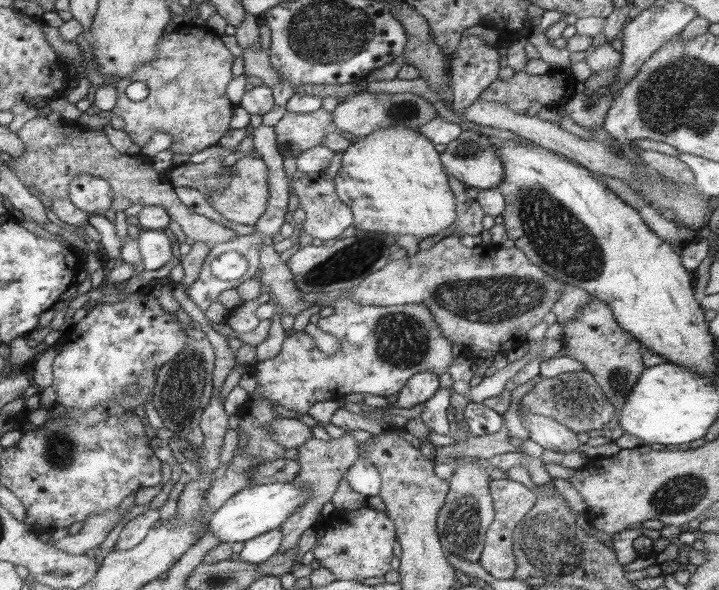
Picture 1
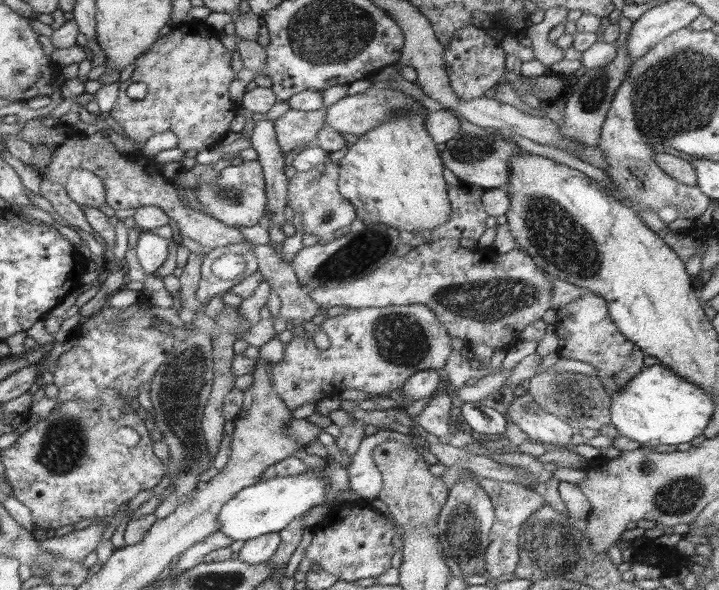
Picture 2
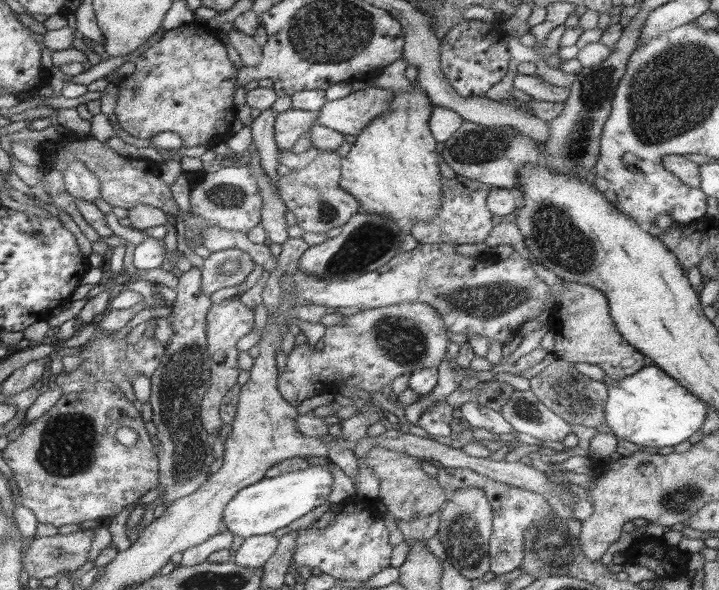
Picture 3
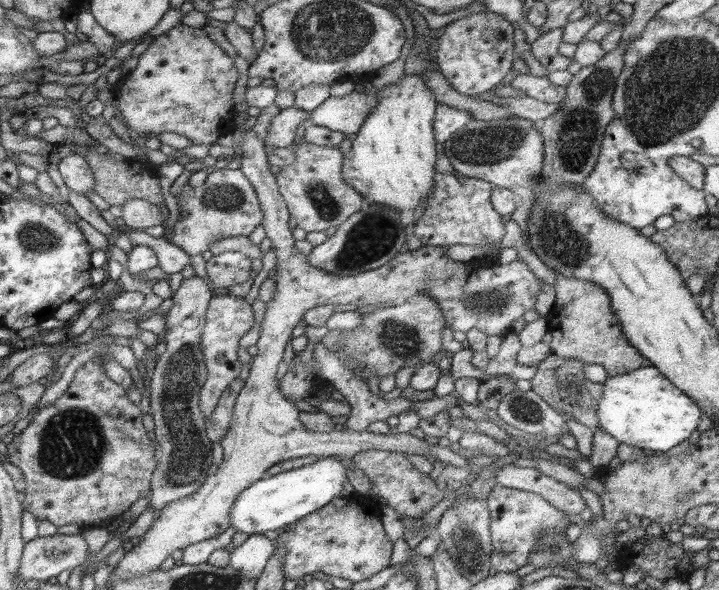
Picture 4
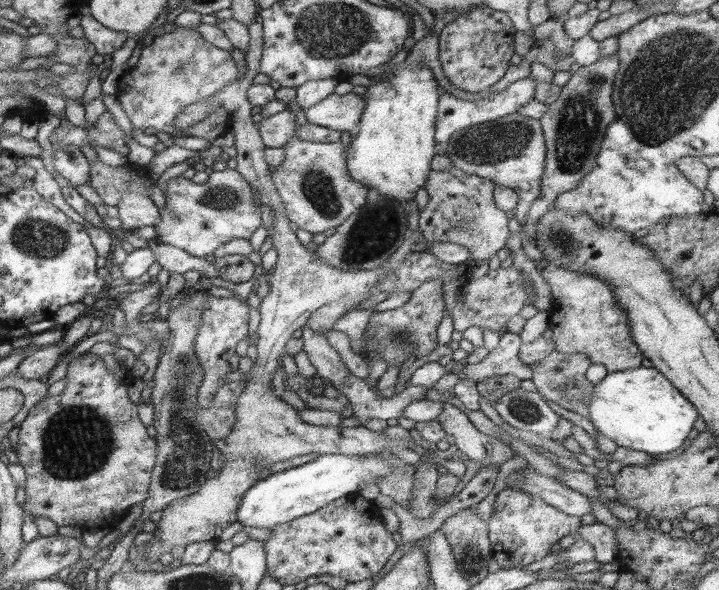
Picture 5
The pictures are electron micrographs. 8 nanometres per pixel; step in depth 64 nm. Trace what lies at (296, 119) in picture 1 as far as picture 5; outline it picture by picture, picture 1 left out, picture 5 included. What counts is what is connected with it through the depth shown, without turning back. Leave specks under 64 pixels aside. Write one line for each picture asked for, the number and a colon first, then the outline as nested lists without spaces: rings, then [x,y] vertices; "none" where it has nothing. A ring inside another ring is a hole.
2: [[[325,108],[303,112],[287,110],[283,116],[273,120],[277,132],[277,144],[281,152],[291,152],[297,146],[311,144],[317,138],[319,130],[325,126]]]
3: [[[285,110],[279,112],[273,124],[273,140],[277,144],[279,150],[291,150],[293,142],[303,134],[307,136],[307,132],[311,130],[311,126],[315,126],[315,118],[319,116],[319,112],[309,112],[309,110]]]
4: [[[295,106],[287,108],[287,110],[281,110],[277,116],[273,116],[269,120],[267,136],[263,138],[263,142],[269,148],[289,148],[293,144],[297,124],[301,120],[307,120],[307,118],[309,118],[309,112],[299,110]]]
5: [[[289,110],[271,114],[271,116],[263,118],[257,126],[259,126],[259,136],[261,136],[261,142],[265,144],[265,148],[281,148],[291,138],[297,136],[297,124]]]

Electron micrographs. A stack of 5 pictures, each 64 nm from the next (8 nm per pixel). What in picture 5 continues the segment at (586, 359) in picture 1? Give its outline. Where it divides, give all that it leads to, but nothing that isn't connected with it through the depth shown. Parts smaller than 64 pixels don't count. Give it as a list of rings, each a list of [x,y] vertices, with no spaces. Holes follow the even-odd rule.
[[[563,266],[545,268],[545,270],[541,270],[541,276],[551,290],[551,308],[549,308],[547,322],[549,322],[549,330],[553,332],[551,340],[555,342],[557,352],[567,352],[567,354],[581,352],[581,354],[585,354],[585,358],[589,358],[591,364],[599,364],[599,366],[607,368],[607,374],[623,372],[629,368],[635,370],[641,366],[645,356],[641,354],[641,350],[635,346],[635,342],[631,338],[631,326],[629,326],[627,314],[625,314],[625,310],[621,310],[617,306],[615,292],[601,278],[597,278],[595,274],[589,274],[589,272],[577,272],[577,270],[569,270]]]

